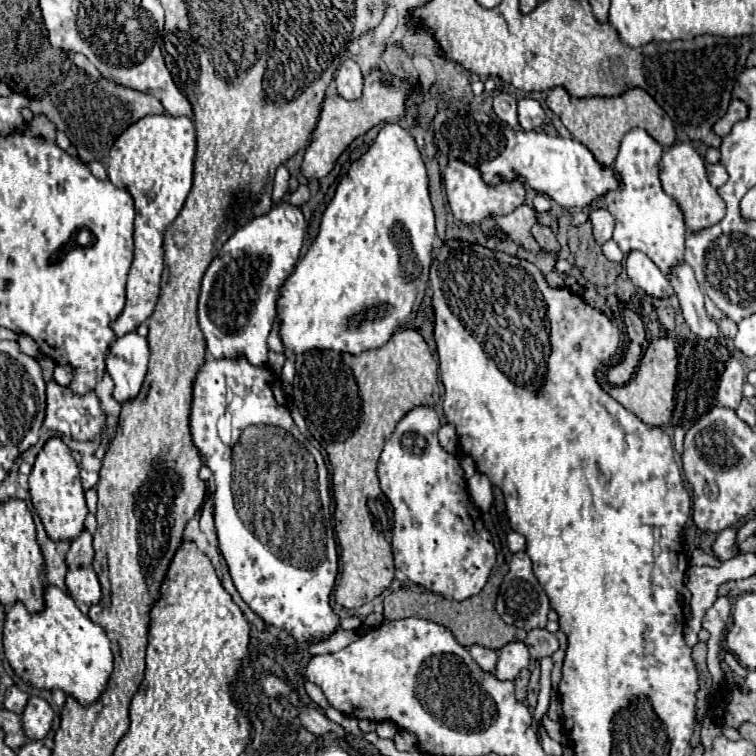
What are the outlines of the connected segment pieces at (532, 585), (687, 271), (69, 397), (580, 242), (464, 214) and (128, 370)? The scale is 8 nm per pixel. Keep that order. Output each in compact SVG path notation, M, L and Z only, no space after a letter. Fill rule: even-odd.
M516 552L512 556L510 562L510 572L504 576L502 586L500 586L500 594L498 594L498 602L496 602L496 610L500 614L500 618L506 624L524 628L524 630L532 630L532 628L544 628L546 626L546 614L550 612L550 604L548 604L548 596L542 590L542 586L538 584L536 576L532 574L532 564L526 552Z
M682 262L672 268L670 280L672 280L674 292L680 300L680 308L682 308L686 324L690 328L694 328L694 332L700 338L706 338L706 340L718 338L720 336L718 324L714 320L710 320L710 316L704 310L704 296L694 278L694 270L686 262Z
M48 382L46 386L48 406L46 422L48 430L58 434L70 434L74 440L92 440L104 432L106 414L94 392L76 394L68 386Z
M586 222L570 230L570 250L580 272L594 284L612 284L620 274L620 264L610 262L592 236L592 224Z
M452 158L448 162L444 170L444 186L446 186L446 196L452 208L452 214L464 224L480 224L484 218L506 216L514 212L520 204L524 204L524 198L526 198L526 190L520 178L514 178L512 182L500 182L498 186L488 186L488 182L484 182L476 166L468 166L458 158Z
M138 332L116 338L106 356L106 370L116 388L114 398L126 402L138 396L148 366L148 342Z

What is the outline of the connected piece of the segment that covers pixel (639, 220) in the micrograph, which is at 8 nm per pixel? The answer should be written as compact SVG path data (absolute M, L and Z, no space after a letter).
M634 128L630 130L620 144L618 158L614 162L614 170L622 178L620 190L612 190L604 196L608 212L616 220L614 242L620 246L624 254L632 250L640 250L662 270L662 274L670 274L670 266L682 262L684 258L684 238L686 226L684 216L678 204L664 194L658 178L658 162L664 154L662 144L658 144L646 130Z

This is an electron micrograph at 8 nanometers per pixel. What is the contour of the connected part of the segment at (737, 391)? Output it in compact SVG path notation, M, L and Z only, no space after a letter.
M730 358L726 364L726 370L720 378L716 400L720 406L728 406L732 410L738 408L742 400L742 384L744 384L744 368L736 358Z

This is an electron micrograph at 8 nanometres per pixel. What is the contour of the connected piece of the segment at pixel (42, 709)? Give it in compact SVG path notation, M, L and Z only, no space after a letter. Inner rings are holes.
M32 696L22 714L24 734L30 740L42 740L50 732L52 720L54 720L54 710L50 708L50 704L38 696Z

